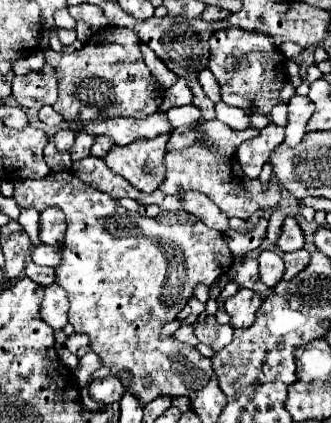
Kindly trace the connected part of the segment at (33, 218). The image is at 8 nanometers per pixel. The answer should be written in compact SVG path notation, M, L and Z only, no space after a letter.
M21 209L19 223L23 225L23 229L27 231L27 235L29 235L31 243L33 243L33 245L31 245L31 252L41 245L41 243L39 243L39 221L39 211L35 211L35 209Z

